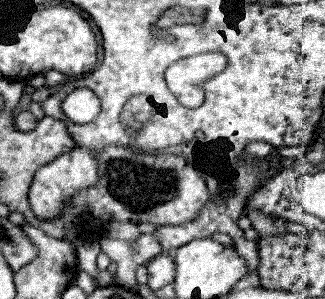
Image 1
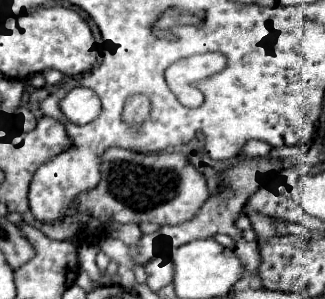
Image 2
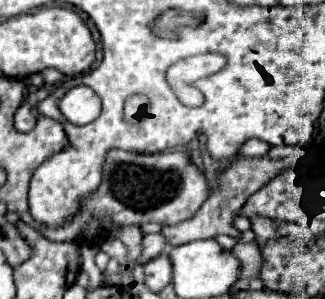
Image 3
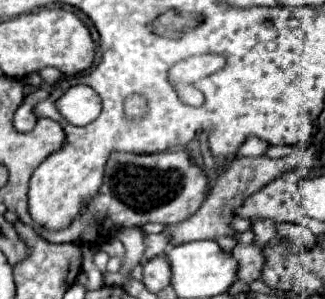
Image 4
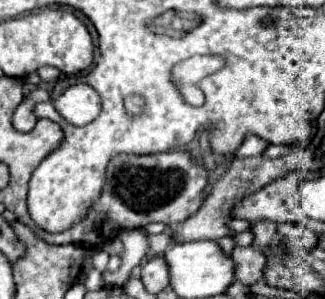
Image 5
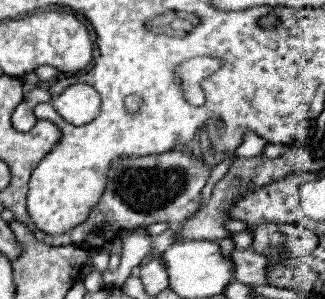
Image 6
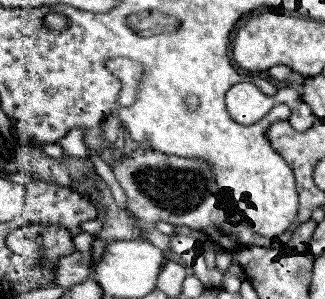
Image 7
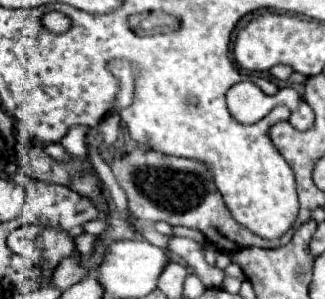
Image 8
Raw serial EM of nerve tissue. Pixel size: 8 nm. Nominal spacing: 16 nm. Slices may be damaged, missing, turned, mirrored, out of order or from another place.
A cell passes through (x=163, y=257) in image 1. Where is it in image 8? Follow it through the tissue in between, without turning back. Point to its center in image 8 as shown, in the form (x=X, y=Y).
(x=170, y=283)

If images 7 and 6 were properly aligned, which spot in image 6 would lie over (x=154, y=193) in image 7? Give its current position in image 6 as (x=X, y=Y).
(x=170, y=193)

